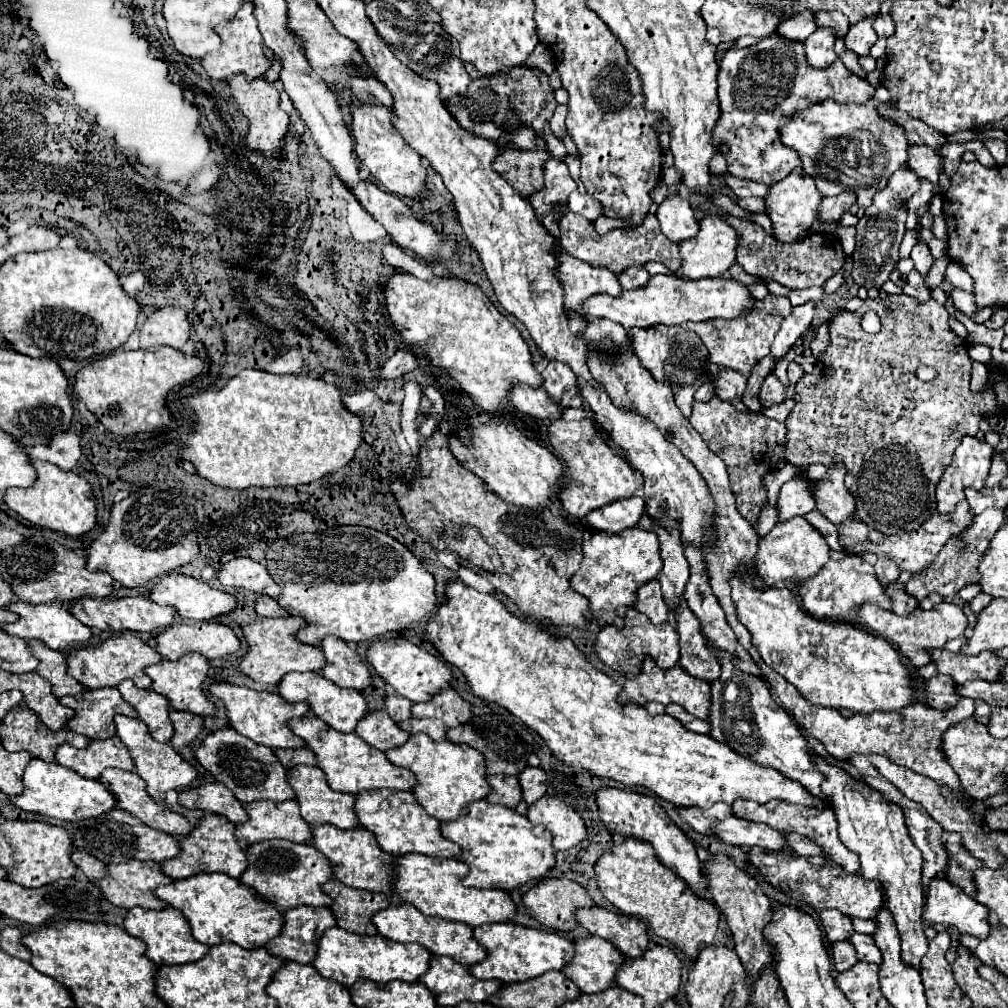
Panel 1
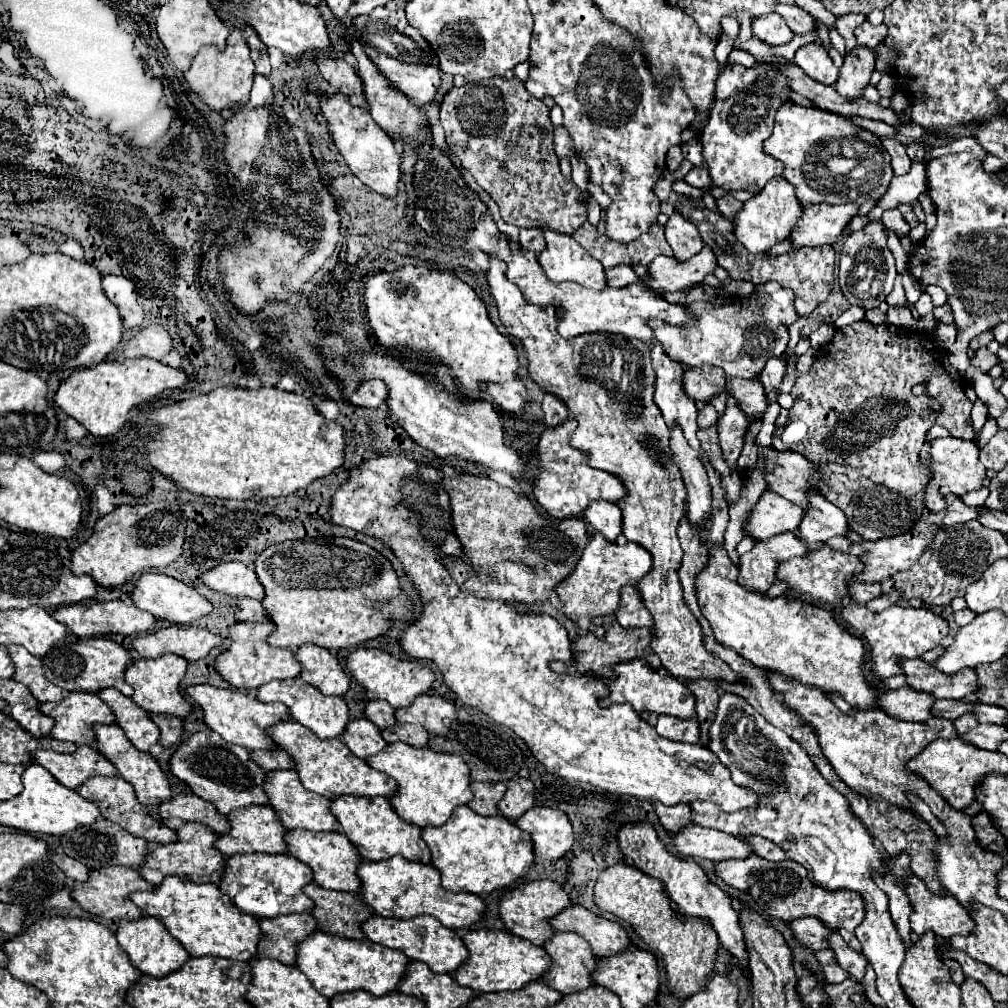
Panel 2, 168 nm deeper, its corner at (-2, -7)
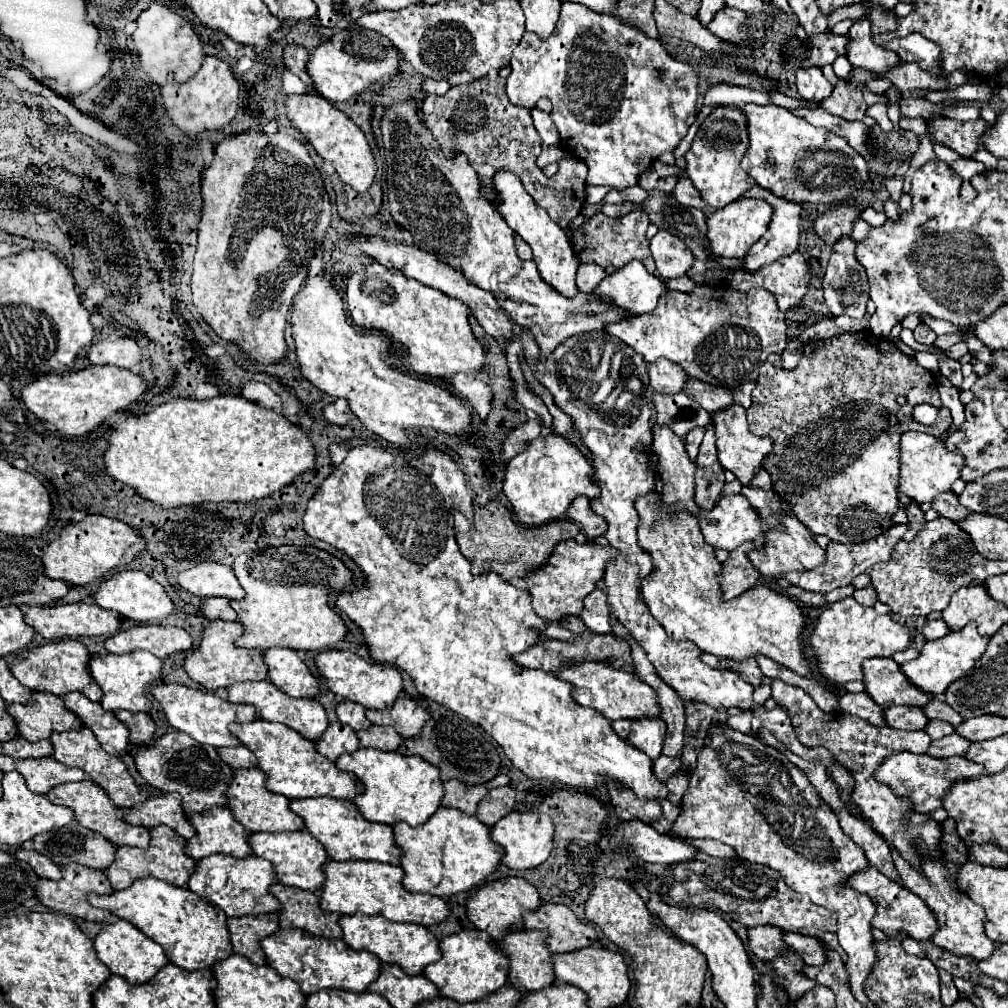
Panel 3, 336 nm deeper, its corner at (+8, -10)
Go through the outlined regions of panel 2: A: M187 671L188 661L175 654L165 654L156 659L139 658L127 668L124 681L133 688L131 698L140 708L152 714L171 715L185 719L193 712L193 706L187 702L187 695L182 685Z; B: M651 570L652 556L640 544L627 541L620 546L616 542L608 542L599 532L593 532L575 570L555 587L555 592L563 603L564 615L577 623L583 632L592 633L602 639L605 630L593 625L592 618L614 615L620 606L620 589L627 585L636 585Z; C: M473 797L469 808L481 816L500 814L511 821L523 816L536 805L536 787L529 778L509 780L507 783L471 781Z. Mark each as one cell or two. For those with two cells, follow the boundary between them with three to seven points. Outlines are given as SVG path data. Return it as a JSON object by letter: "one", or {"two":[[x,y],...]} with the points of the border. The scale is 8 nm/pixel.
{"A":"one","B":"one","C":{"two":[[506,783],[506,789],[497,805],[500,812]]}}

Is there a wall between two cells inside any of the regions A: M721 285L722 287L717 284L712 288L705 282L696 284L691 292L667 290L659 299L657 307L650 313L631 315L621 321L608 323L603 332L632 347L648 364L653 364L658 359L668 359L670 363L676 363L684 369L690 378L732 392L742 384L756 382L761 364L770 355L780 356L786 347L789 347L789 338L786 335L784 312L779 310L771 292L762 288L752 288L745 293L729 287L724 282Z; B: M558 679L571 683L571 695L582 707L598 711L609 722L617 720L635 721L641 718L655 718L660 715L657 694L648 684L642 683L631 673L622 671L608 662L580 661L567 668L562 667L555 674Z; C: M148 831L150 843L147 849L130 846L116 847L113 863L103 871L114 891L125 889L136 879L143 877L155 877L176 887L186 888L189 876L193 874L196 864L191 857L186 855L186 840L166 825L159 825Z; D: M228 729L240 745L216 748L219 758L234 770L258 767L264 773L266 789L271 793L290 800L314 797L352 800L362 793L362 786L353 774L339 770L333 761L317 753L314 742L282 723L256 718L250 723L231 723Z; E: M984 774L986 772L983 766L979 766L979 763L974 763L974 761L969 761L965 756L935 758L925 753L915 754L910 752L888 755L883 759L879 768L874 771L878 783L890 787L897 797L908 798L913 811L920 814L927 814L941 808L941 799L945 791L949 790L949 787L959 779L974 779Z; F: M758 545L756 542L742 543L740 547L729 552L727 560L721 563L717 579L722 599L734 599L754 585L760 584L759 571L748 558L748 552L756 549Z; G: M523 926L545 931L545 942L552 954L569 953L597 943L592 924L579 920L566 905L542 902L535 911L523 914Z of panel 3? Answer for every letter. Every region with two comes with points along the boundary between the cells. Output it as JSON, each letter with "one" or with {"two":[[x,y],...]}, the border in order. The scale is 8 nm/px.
{"A":"one","B":"one","C":"one","D":{"two":[[240,745],[242,744],[253,754],[258,766]]},"E":"one","F":"one","G":"one"}

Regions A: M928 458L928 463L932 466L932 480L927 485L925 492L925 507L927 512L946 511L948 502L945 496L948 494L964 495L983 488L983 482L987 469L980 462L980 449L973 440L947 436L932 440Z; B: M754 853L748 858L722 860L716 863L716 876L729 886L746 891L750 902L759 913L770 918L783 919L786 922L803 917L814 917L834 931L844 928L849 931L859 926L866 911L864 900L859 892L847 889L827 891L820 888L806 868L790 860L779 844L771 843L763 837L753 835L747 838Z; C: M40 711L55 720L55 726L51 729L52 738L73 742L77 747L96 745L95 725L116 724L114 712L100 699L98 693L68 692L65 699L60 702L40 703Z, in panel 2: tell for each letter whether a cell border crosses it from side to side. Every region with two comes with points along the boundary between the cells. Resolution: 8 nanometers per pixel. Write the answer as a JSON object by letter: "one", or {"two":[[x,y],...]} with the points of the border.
{"A":"one","B":{"two":[[753,853],[769,860],[787,859]]},"C":"one"}

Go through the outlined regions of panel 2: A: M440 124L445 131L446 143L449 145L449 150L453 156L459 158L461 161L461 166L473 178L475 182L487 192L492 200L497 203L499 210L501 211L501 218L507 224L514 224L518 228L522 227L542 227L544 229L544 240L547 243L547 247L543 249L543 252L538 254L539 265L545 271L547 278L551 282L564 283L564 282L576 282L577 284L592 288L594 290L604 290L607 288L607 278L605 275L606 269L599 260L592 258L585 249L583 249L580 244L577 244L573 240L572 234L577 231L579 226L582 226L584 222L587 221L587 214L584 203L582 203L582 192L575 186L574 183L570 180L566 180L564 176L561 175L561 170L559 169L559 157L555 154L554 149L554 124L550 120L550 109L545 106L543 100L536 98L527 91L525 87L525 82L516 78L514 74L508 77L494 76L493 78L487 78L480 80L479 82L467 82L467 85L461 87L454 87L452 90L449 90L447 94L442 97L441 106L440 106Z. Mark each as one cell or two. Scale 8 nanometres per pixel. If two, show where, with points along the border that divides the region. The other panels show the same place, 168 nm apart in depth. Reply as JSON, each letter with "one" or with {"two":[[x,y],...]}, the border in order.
{"A":{"two":[[543,228],[545,226],[553,228],[558,232],[571,236]]}}

